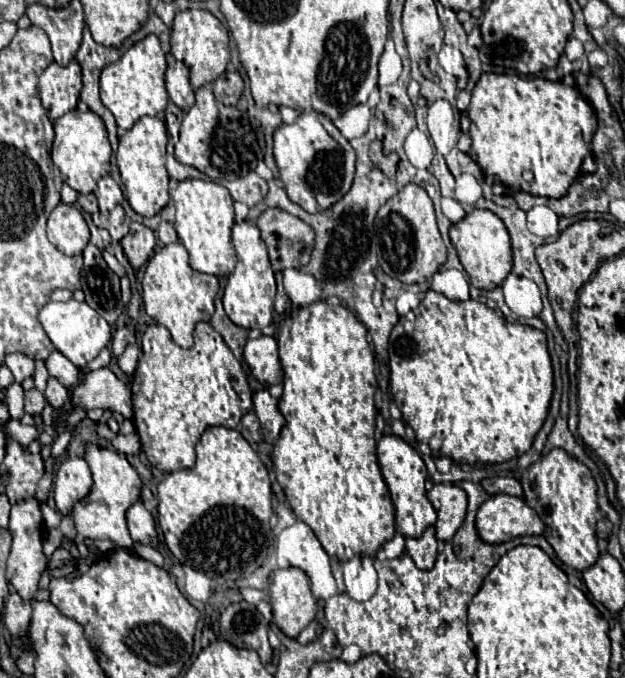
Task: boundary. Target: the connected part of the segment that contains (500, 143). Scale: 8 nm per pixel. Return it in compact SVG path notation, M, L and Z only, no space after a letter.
M482 74L478 84L472 90L472 100L468 106L470 116L470 138L472 160L494 180L524 190L538 196L560 198L568 190L570 182L578 176L582 160L588 154L588 144L596 130L596 114L586 98L576 88L564 86L562 82L550 82L544 78L524 80L516 74Z

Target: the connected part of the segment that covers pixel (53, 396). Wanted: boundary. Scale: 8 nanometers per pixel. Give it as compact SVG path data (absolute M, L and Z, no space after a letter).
M48 378L48 388L44 392L44 396L48 398L48 402L60 410L64 408L64 404L68 402L68 388L58 380L58 378Z

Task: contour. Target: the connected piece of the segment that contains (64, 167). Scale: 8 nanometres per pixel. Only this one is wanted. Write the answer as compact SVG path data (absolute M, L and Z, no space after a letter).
M74 108L54 122L54 130L56 138L52 148L52 160L60 168L64 182L76 192L94 192L98 178L110 172L112 148L108 142L108 132L104 128L104 122L92 110Z

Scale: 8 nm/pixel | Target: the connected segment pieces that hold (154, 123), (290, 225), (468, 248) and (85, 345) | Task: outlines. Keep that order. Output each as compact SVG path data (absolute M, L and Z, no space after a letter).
M140 118L122 138L116 152L122 182L126 186L126 198L132 210L140 216L156 216L168 202L169 176L166 172L166 128L160 118Z
M266 208L256 224L268 246L270 262L276 272L284 268L300 270L310 262L316 232L304 220L280 208Z
M474 208L472 212L468 212L460 222L450 226L450 240L458 252L464 270L470 276L470 282L476 288L492 290L500 286L504 276L512 270L512 248L510 248L508 230L504 222L490 210Z
M74 298L66 302L48 302L40 310L40 322L48 338L52 340L54 348L60 350L78 368L84 368L88 362L92 362L100 354L100 350L106 348L110 342L108 322L86 302L78 302Z

